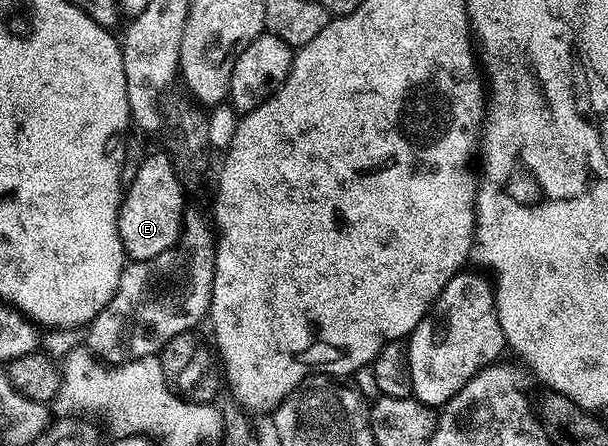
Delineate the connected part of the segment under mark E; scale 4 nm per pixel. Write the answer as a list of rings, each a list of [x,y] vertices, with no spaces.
[[[146,153],[142,167],[136,173],[135,184],[124,191],[117,227],[126,255],[134,262],[146,262],[177,245],[187,213],[187,195],[168,153]]]

